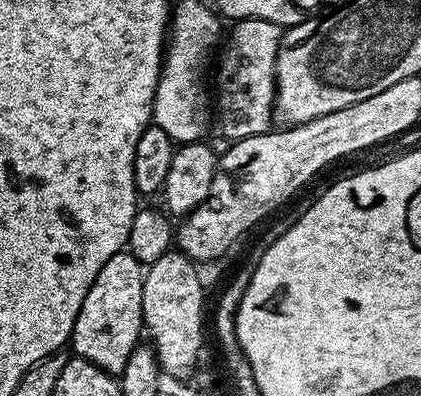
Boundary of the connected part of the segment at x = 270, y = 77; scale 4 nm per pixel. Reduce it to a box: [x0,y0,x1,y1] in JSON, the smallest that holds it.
[214,20,281,142]

